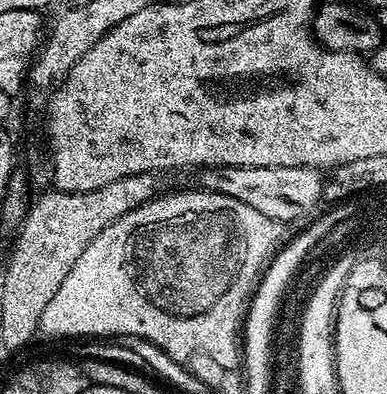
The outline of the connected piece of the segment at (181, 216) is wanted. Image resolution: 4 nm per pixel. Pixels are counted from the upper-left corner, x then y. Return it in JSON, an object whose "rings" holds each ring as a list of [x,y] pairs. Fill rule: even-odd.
{"rings":[[[203,191],[172,192],[157,195],[145,205],[139,205],[134,211],[122,215],[122,219],[110,223],[110,227],[106,227],[106,231],[102,231],[102,235],[98,235],[98,239],[94,239],[94,243],[90,243],[86,251],[82,251],[78,263],[70,267],[70,275],[66,275],[62,287],[58,287],[54,299],[50,299],[50,303],[46,303],[46,311],[42,311],[40,329],[43,332],[48,332],[52,337],[76,337],[79,333],[84,337],[117,337],[117,339],[137,337],[156,345],[166,355],[181,363],[187,362],[186,359],[191,353],[205,353],[214,364],[221,365],[224,369],[232,369],[235,365],[237,368],[241,364],[242,330],[248,315],[248,307],[256,292],[262,270],[281,248],[280,236],[283,235],[285,226],[262,215],[262,211],[254,211],[254,207],[246,207],[246,203],[238,203],[238,199],[233,197]]]}

